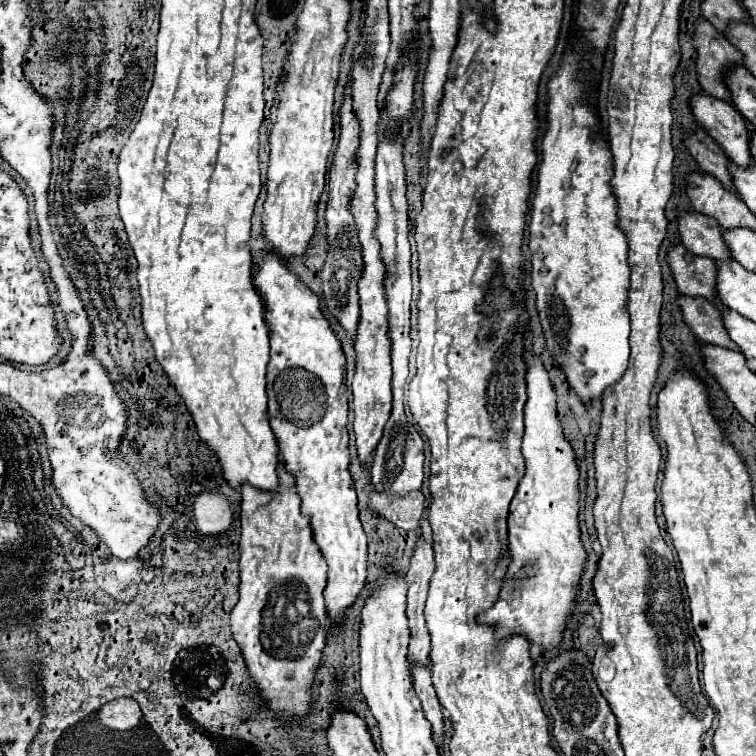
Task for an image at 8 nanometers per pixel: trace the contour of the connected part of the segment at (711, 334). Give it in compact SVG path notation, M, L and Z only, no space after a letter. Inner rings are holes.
M682 295L678 299L678 303L684 313L686 325L694 331L694 335L700 341L712 343L712 345L718 345L724 349L740 351L736 347L736 343L730 339L730 335L722 323L722 315L716 311L716 307L712 307L712 303L708 303L706 299L690 299L686 295Z

